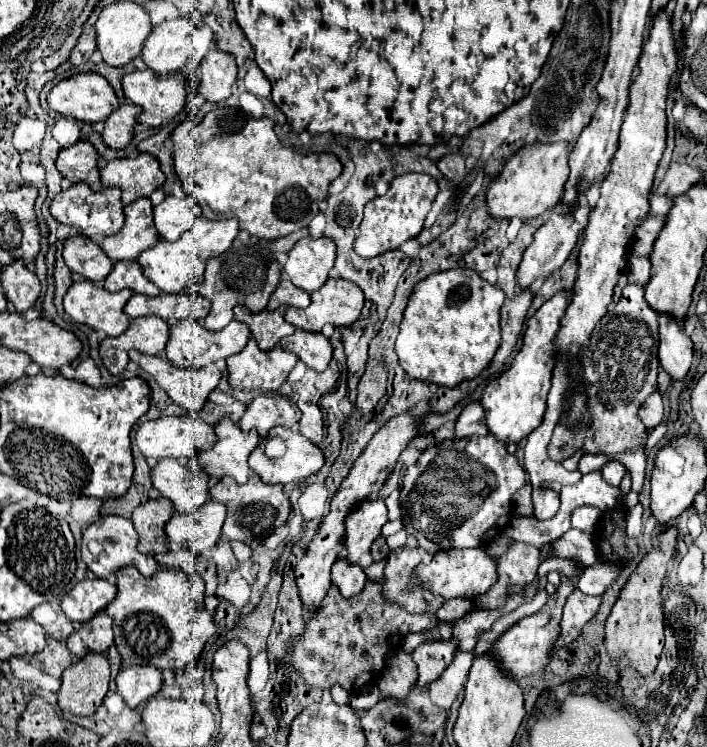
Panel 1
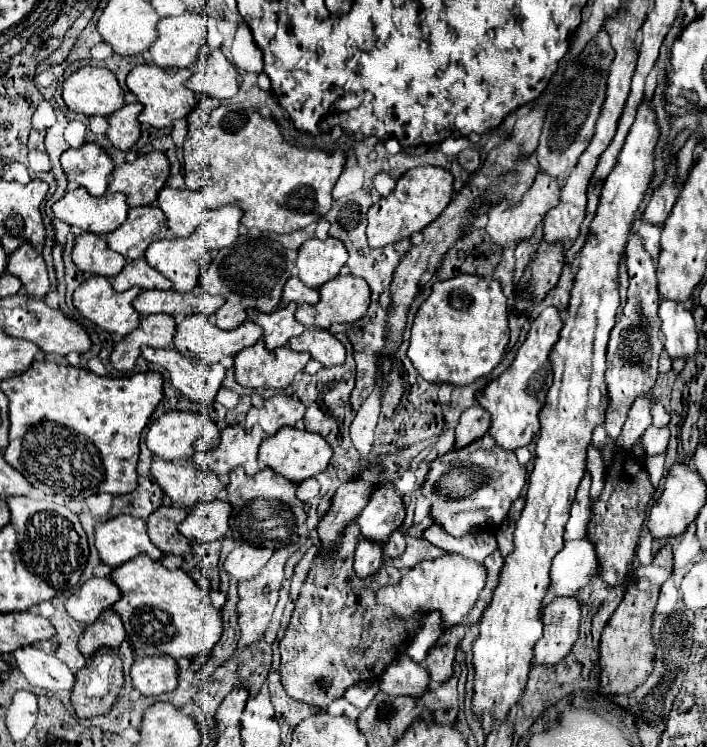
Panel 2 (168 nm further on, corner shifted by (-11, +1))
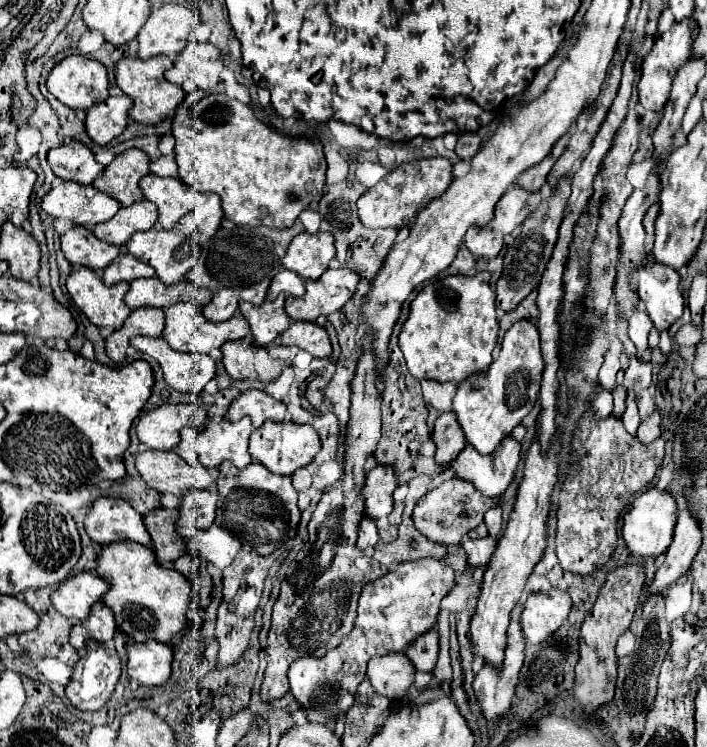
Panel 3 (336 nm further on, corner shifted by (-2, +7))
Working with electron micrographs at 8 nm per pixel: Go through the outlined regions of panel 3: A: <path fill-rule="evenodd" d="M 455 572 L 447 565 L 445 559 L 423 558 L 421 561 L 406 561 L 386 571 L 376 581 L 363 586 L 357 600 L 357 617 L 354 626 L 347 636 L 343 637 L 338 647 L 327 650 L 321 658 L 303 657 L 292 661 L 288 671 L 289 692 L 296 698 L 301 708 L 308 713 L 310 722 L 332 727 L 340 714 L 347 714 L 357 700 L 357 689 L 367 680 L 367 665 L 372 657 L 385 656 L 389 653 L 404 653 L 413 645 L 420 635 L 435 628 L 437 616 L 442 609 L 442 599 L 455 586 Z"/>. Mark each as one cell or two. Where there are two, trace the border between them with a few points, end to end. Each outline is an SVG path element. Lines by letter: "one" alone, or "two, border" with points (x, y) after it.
A: one

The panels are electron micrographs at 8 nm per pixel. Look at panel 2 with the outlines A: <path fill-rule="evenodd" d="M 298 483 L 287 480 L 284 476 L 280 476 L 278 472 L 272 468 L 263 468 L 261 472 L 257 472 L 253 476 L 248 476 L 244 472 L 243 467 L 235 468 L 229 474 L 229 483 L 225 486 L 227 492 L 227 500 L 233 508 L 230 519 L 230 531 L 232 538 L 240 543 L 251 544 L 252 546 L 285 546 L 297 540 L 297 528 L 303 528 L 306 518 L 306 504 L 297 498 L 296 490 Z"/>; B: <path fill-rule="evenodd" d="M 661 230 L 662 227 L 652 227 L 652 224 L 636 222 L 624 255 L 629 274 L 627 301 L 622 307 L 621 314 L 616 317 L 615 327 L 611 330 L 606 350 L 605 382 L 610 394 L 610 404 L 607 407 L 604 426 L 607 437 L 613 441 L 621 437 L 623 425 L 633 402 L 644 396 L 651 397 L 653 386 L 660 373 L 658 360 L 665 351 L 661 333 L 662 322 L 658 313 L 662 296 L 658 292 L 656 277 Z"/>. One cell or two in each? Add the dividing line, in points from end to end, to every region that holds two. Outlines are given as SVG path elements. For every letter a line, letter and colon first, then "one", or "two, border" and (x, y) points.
A: one
B: two, border (634, 230), (641, 239), (643, 250), (655, 261)

